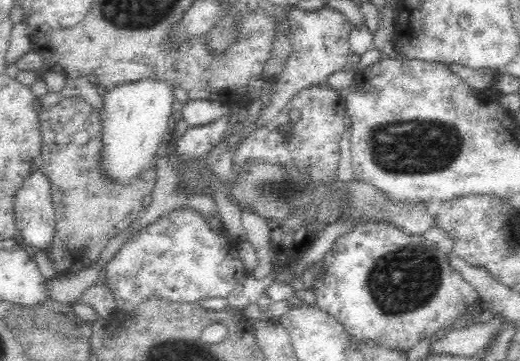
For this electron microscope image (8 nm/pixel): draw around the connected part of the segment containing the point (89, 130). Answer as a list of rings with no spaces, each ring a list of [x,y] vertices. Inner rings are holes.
[[[81,96],[65,98],[53,106],[47,106],[45,110],[41,110],[41,106],[37,105],[37,112],[42,124],[42,147],[34,164],[39,163],[50,179],[55,215],[54,231],[47,252],[54,260],[57,272],[63,270],[77,272],[81,266],[93,262],[109,239],[122,232],[128,222],[144,208],[142,199],[152,193],[156,184],[156,168],[151,164],[145,170],[137,171],[132,180],[120,180],[119,177],[111,175],[111,171],[107,171],[107,167],[103,165],[107,157],[105,157],[101,114],[97,114],[91,104]],[[68,253],[73,256],[75,262],[71,266],[67,264]]]

